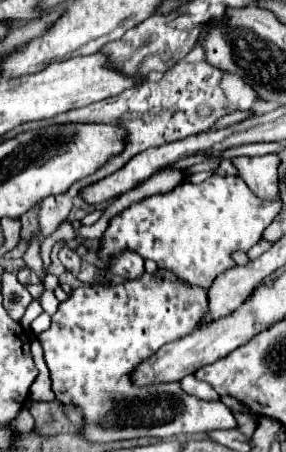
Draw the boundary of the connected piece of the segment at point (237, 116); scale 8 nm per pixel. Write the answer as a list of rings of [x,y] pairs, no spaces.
[[[235,111],[221,117],[214,125],[213,129],[226,128],[248,118],[252,113],[250,111]]]

